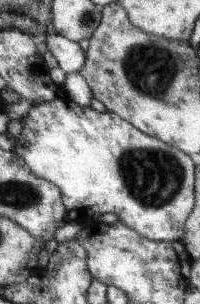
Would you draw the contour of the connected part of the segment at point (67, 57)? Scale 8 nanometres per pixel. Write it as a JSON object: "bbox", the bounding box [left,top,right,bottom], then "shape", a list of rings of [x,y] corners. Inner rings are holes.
{"bbox":[42,33,85,73],"shape":[[[44,33],[42,39],[44,50],[50,50],[58,61],[58,66],[66,73],[76,73],[83,67],[85,51],[77,42],[68,40],[58,33]]]}

